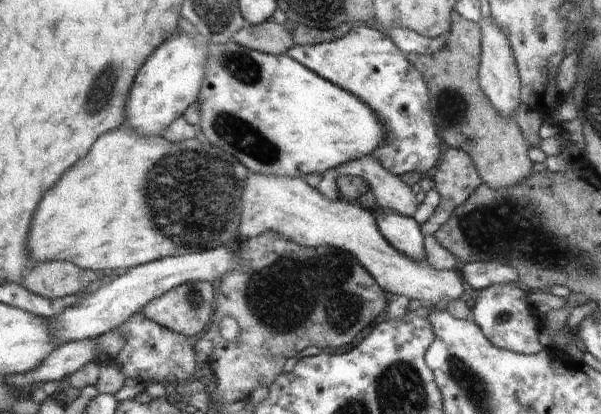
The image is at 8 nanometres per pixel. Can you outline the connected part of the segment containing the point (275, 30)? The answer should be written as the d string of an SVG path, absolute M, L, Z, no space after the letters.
M271 19L260 24L248 23L234 32L232 39L244 48L272 55L287 55L288 48L295 44L286 28Z

